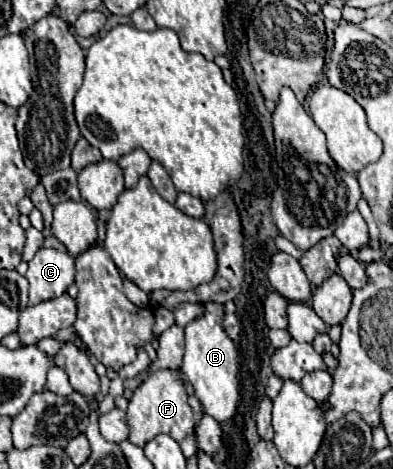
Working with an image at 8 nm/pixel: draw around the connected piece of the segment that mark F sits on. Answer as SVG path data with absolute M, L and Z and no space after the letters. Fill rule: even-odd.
M158 370L154 374L150 374L134 390L134 396L130 398L128 408L126 408L126 424L130 430L128 440L140 448L144 448L146 442L156 438L158 434L168 434L176 442L180 442L188 434L194 432L196 416L194 416L192 408L188 406L188 394L186 394L186 388L176 370Z

